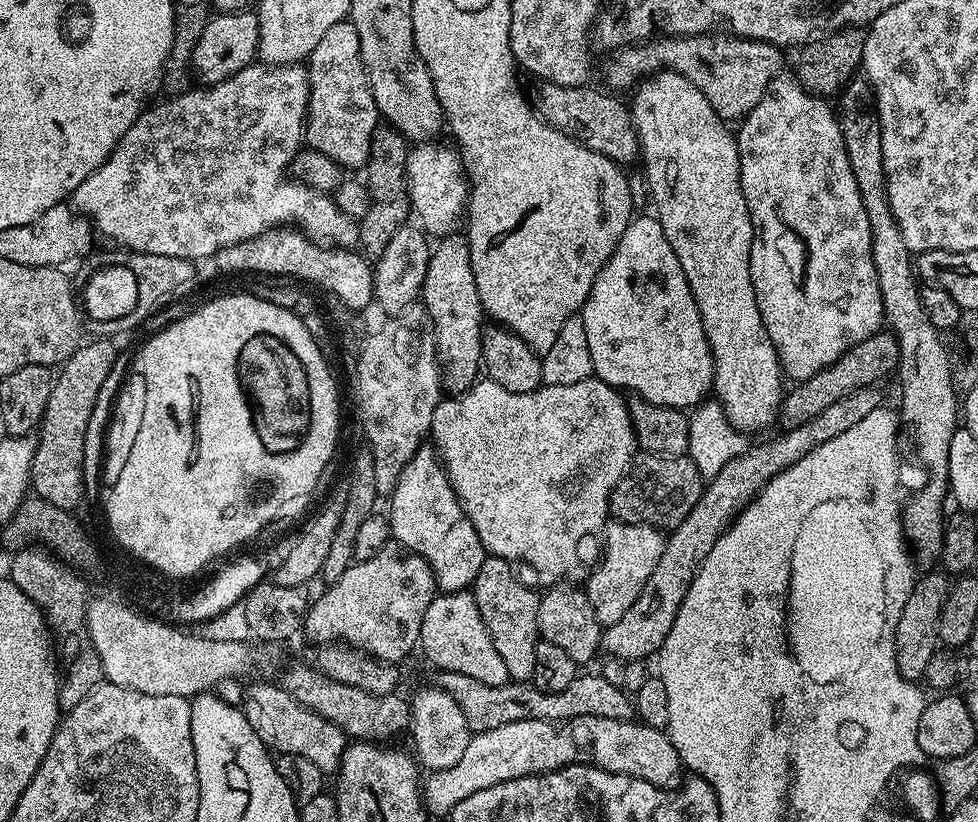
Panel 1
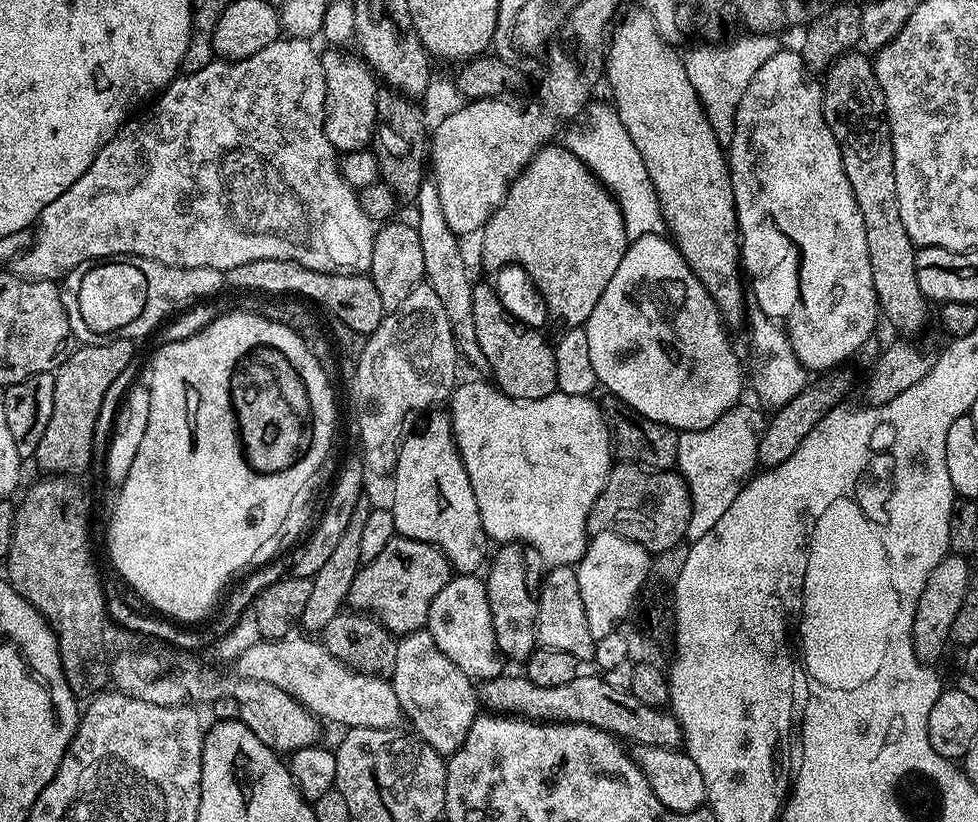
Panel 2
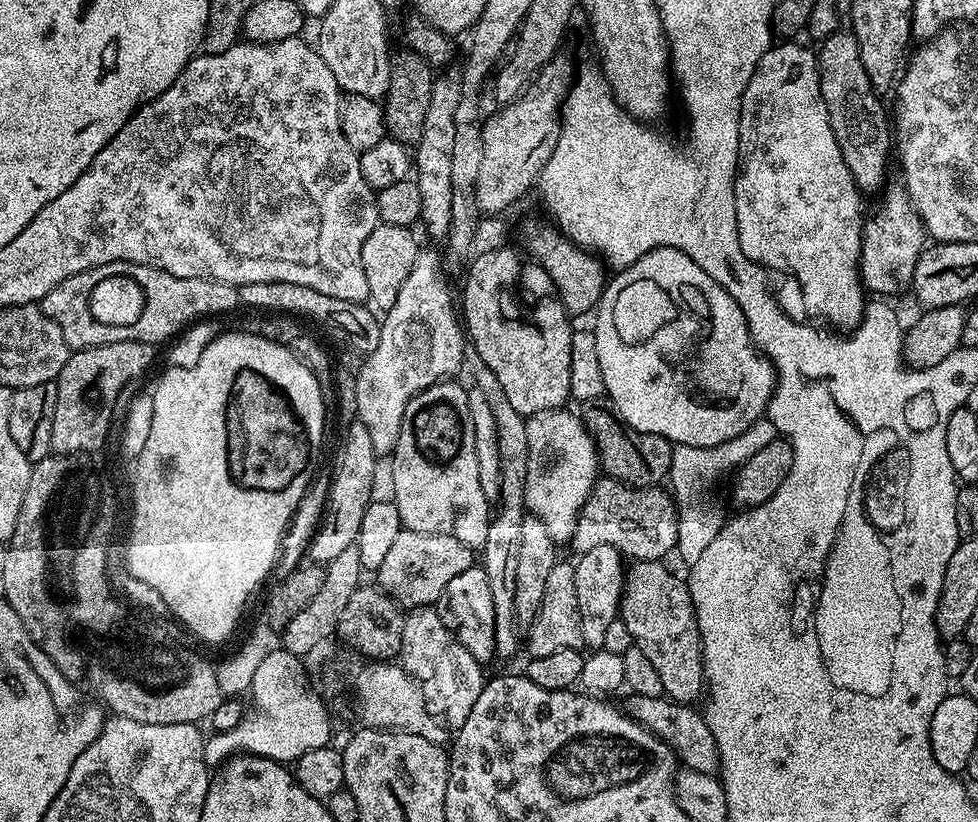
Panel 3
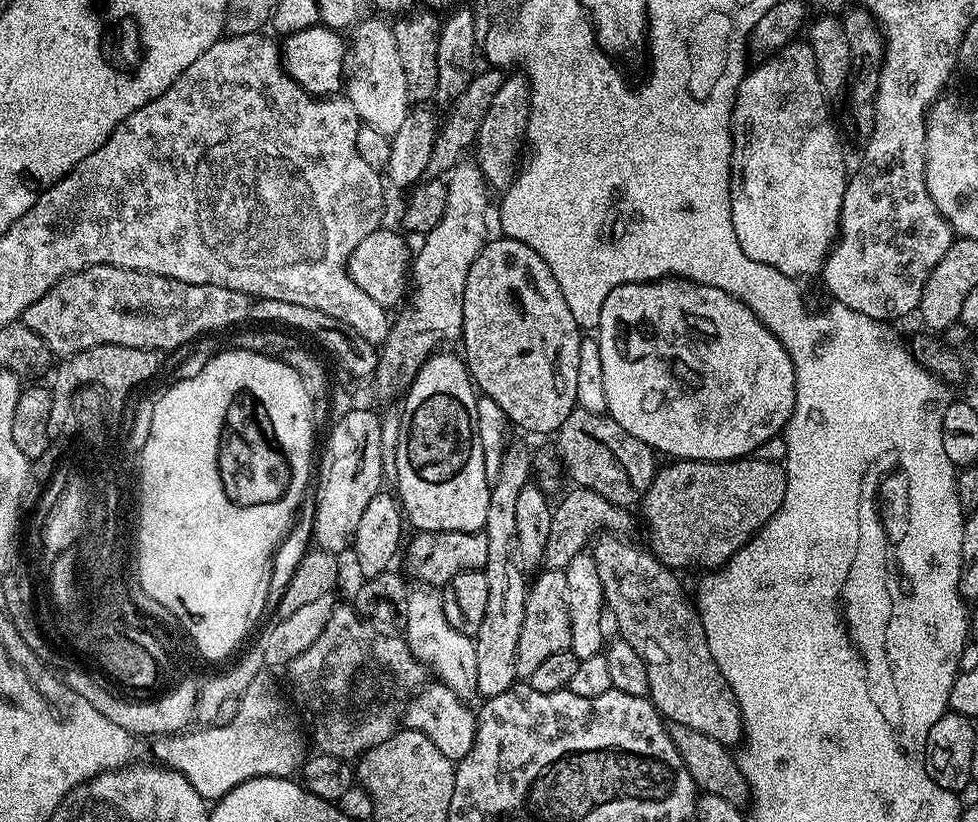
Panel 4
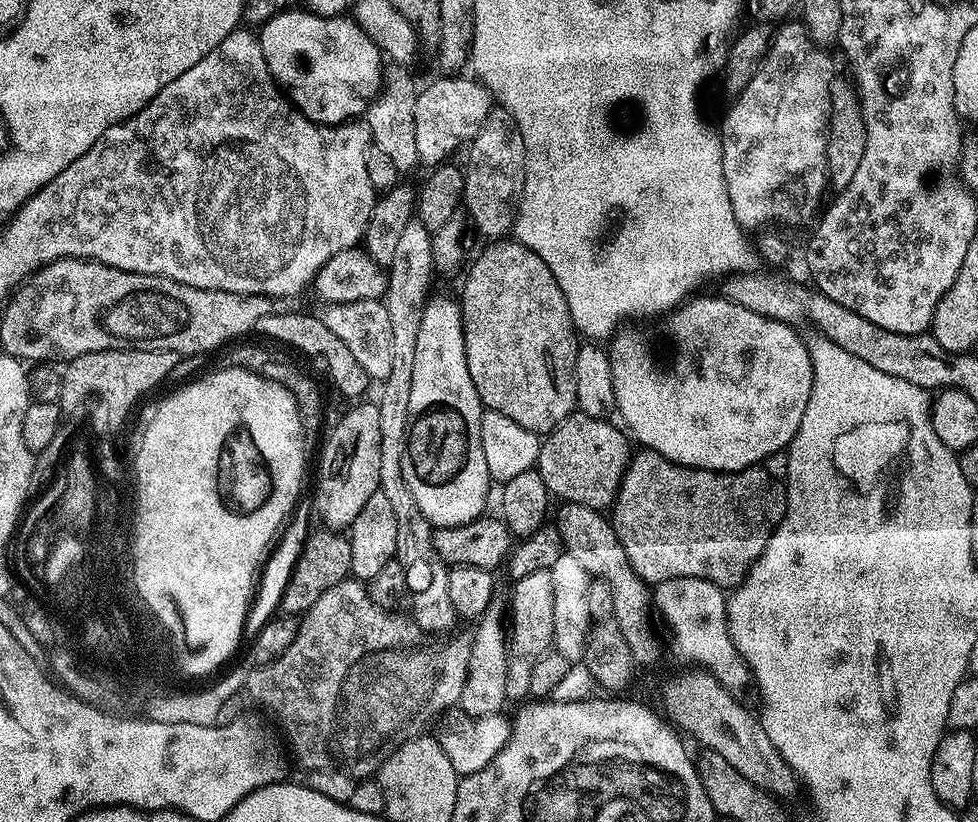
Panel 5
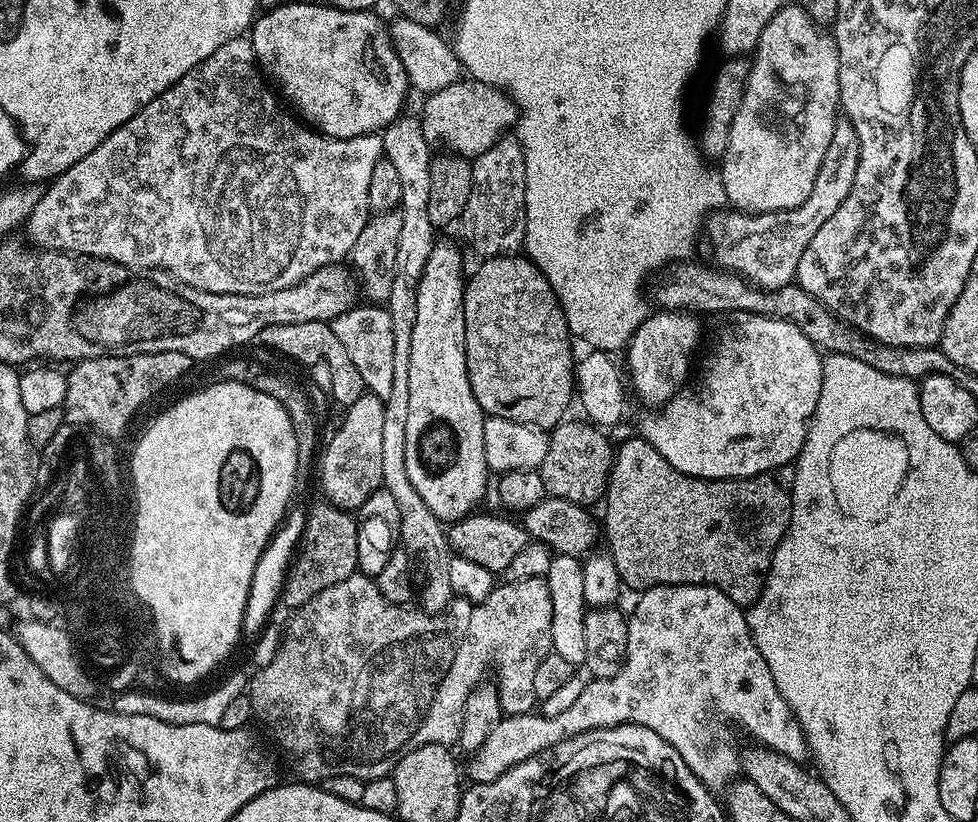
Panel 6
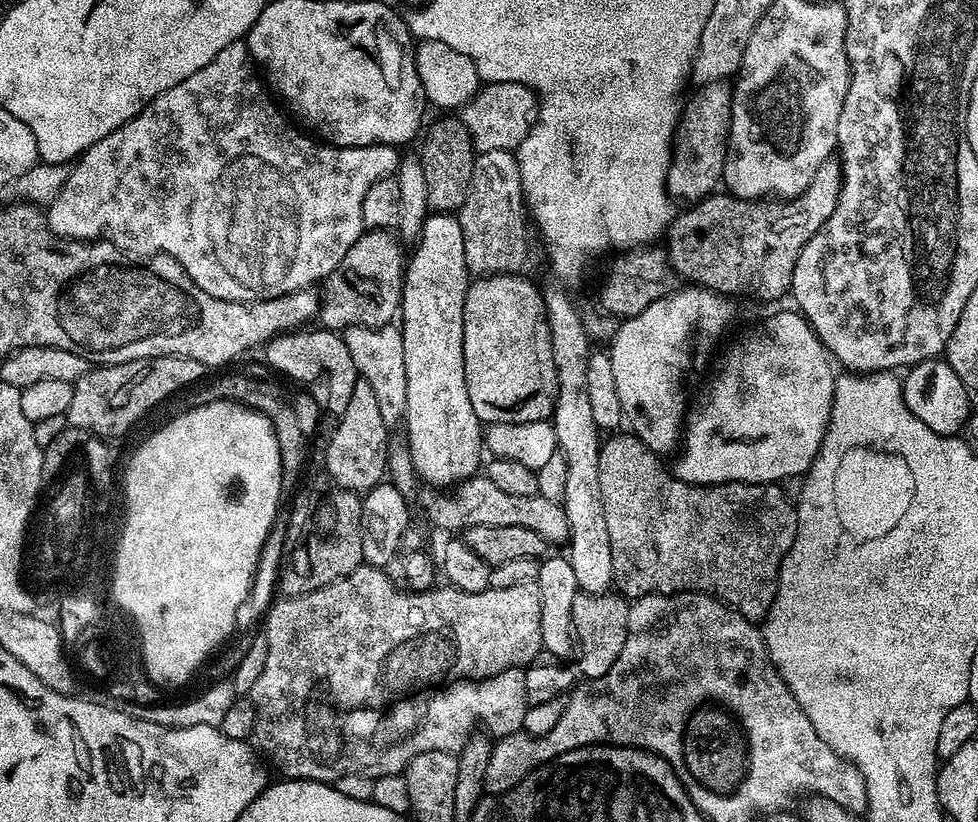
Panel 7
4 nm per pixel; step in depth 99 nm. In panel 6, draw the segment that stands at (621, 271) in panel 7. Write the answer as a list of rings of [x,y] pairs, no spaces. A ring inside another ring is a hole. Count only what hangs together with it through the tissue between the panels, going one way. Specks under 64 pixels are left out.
[[[669,263],[651,281],[651,299],[653,301],[656,299],[661,309],[695,310],[697,313],[721,312],[721,314],[753,312],[759,316],[775,316],[778,320],[786,320],[798,326],[798,330],[802,330],[802,334],[806,334],[806,338],[810,338],[810,342],[825,353],[837,352],[843,356],[858,358],[858,362],[866,362],[866,366],[874,366],[874,370],[882,370],[882,374],[906,376],[913,382],[919,382],[924,377],[934,374],[957,375],[958,370],[954,362],[950,362],[950,358],[946,358],[946,354],[941,352],[939,347],[899,348],[889,344],[879,344],[869,336],[863,336],[858,329],[839,320],[821,300],[811,296],[806,289],[795,282],[768,292],[764,288],[753,288],[748,281],[734,272],[717,270],[707,263],[706,265],[692,263]]]

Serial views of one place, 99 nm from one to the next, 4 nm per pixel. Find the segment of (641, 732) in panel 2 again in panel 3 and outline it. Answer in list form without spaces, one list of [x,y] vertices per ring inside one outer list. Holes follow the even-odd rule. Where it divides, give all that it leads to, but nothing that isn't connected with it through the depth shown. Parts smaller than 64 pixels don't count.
[[[629,695],[624,708],[627,719],[640,724],[652,736],[657,736],[678,759],[681,765],[690,770],[698,770],[698,774],[716,776],[720,770],[720,757],[716,754],[714,736],[699,711],[695,707],[678,704],[664,696],[646,698],[645,696]],[[640,723],[640,724],[639,724]]]

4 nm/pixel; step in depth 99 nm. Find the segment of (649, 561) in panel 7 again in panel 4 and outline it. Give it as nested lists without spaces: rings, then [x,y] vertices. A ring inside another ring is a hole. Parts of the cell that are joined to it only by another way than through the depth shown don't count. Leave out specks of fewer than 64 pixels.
[[[745,458],[742,460],[678,460],[668,462],[665,468],[656,468],[650,486],[644,491],[642,505],[644,504],[644,524],[648,527],[648,544],[653,556],[657,556],[667,568],[681,570],[680,568],[692,568],[697,564],[703,570],[715,570],[731,558],[741,546],[747,544],[760,529],[770,522],[772,515],[782,506],[786,498],[786,482],[788,474],[783,463],[764,461],[757,458]]]

